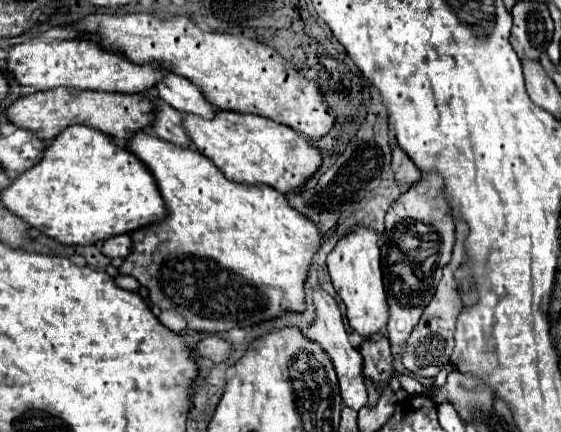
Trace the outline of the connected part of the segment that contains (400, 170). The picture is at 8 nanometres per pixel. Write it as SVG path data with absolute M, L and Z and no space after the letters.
M396 146L392 152L392 172L394 172L394 180L402 186L410 186L414 182L420 180L420 170L414 166L414 162Z

